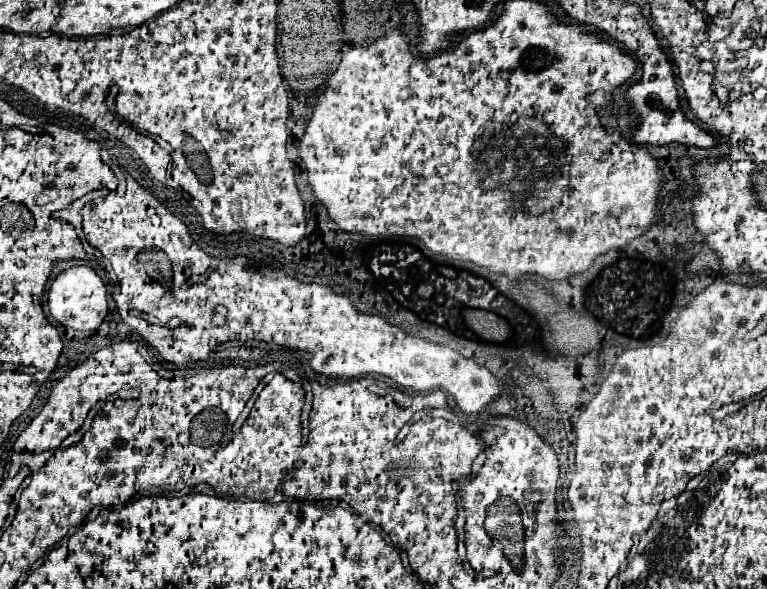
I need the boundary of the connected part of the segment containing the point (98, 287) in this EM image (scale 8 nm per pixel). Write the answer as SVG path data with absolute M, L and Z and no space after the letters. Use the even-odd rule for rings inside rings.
M72 266L64 274L60 274L50 290L48 290L48 308L50 314L68 328L80 330L80 332L90 332L98 330L98 326L104 322L108 314L108 302L106 302L106 286L100 280L100 276L88 268L88 266Z

